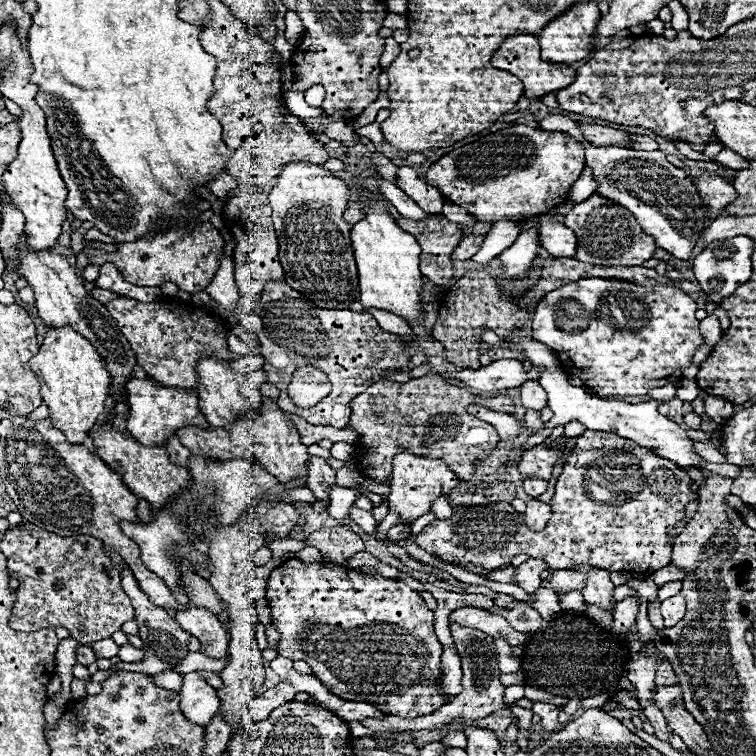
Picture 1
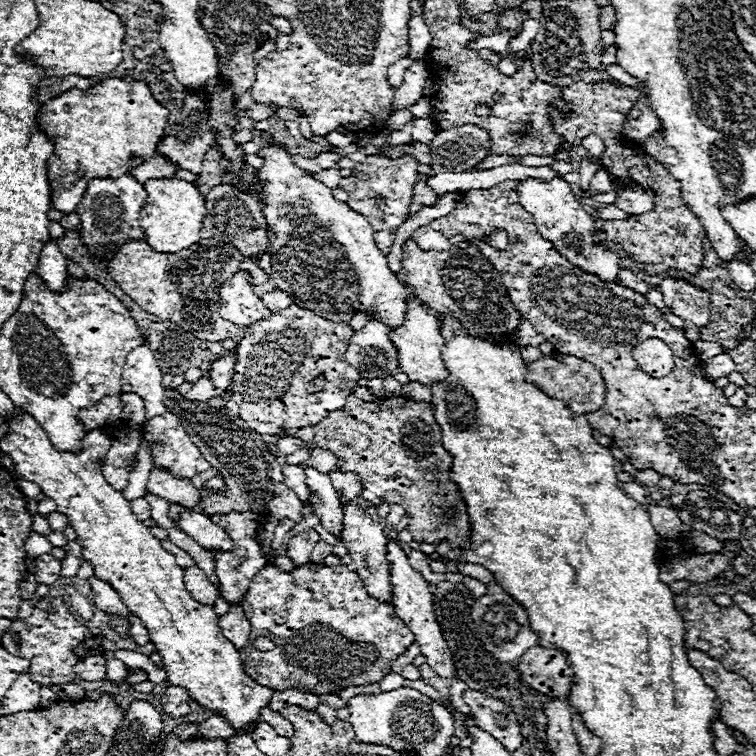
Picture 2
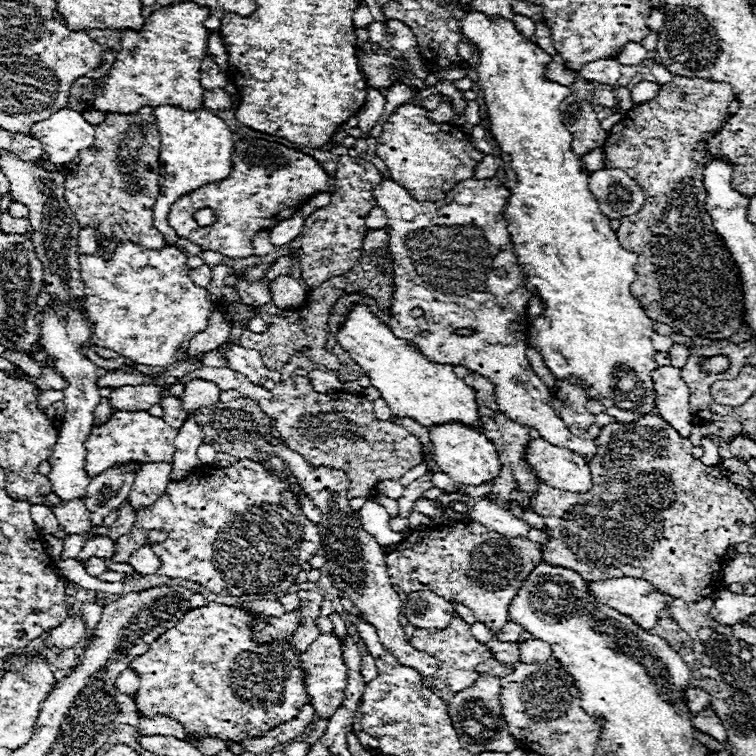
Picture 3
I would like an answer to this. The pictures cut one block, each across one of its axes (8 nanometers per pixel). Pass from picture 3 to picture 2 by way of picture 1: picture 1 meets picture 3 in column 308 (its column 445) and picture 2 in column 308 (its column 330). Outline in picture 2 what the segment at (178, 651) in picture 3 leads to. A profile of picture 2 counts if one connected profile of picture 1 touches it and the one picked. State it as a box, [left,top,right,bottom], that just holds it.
[240,562,414,696]

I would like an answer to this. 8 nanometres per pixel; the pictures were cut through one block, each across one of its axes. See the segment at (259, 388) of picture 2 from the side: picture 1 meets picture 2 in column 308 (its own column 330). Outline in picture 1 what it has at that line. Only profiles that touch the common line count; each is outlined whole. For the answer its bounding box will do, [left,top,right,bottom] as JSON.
[250,280,410,428]

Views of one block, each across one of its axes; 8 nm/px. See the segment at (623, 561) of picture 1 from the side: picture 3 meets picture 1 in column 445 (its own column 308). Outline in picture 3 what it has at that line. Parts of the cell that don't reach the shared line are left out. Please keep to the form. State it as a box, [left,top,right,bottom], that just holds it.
[112,458,322,596]

